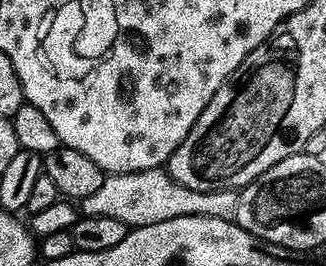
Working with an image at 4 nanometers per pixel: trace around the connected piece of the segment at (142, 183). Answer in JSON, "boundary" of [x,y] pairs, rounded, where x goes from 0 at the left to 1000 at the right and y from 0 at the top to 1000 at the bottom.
{"boundary":[[[494,632],[328,658],[313,707],[252,752],[252,789],[261,808],[350,812],[350,827],[374,827],[374,842],[396,857],[497,842],[497,827],[534,827],[546,812],[644,812],[712,827],[730,797],[730,729],[721,714],[607,722],[595,707],[571,707],[531,677],[512,635]]]}

